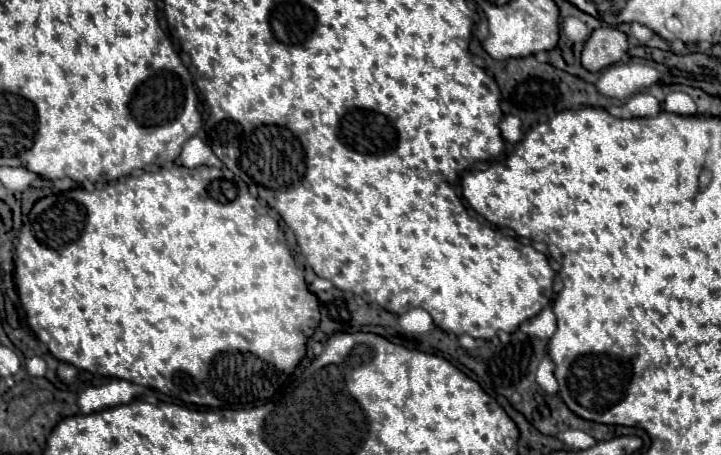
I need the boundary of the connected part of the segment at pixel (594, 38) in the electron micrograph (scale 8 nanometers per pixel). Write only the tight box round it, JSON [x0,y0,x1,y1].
[581,27,627,73]

